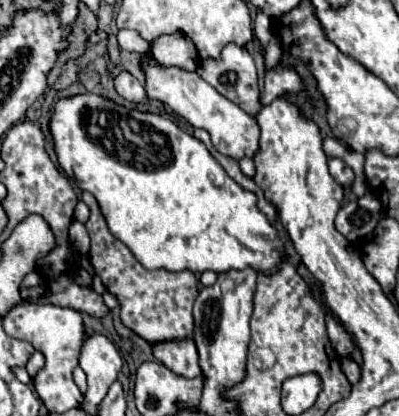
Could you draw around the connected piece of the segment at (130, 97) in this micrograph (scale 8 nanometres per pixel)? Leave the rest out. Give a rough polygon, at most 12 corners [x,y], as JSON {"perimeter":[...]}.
{"perimeter":[[129,72],[115,78],[115,90],[127,102],[141,104],[147,92]]}

